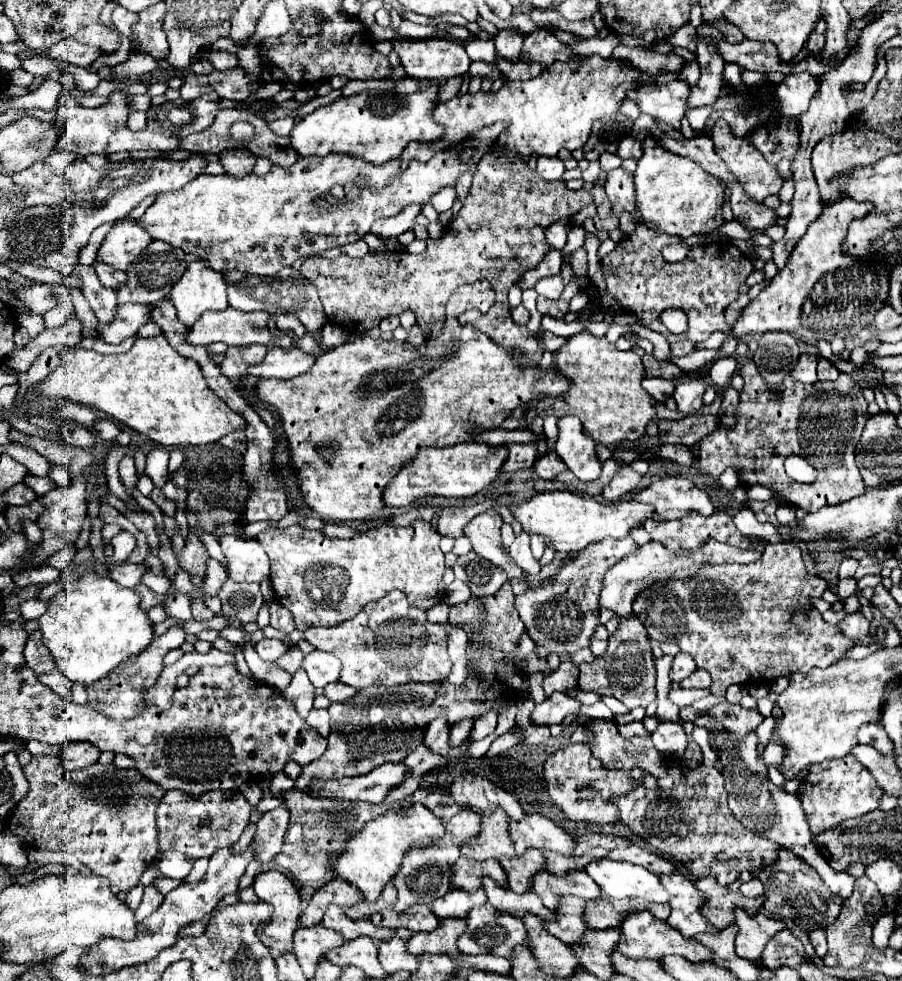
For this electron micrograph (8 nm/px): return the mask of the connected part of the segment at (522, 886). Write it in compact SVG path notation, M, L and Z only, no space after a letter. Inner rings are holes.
M526 849L524 855L514 857L514 859L502 857L500 865L504 867L504 871L508 875L508 889L516 891L516 893L528 891L532 875L542 871L544 863L546 863L544 853L540 849Z

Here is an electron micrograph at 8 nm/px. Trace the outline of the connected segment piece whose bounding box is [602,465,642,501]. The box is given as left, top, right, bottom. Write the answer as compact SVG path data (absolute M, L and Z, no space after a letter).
M624 465L624 467L614 475L614 479L604 487L602 497L604 497L606 501L624 499L628 493L632 493L632 491L638 487L640 479L642 479L640 473L632 471L630 465Z

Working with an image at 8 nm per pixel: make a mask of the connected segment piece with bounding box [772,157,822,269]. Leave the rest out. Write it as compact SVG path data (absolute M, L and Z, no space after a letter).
M794 159L792 161L792 179L794 179L794 197L792 197L792 211L788 215L786 223L786 233L780 241L772 243L774 251L774 263L784 267L792 247L798 243L798 239L806 233L808 225L818 219L822 213L822 203L820 203L820 193L812 175L810 159Z

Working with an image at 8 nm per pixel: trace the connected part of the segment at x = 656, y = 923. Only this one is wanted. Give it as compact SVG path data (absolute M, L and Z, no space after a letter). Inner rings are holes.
M648 911L634 913L634 915L628 915L624 919L618 951L628 955L628 957L634 957L634 959L662 959L666 955L680 955L680 957L686 957L692 963L712 961L712 951L708 951L708 947L704 947L702 943L698 943L694 939L682 937L680 931L668 927L668 923L652 917Z

